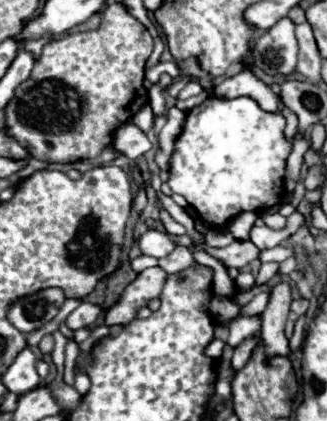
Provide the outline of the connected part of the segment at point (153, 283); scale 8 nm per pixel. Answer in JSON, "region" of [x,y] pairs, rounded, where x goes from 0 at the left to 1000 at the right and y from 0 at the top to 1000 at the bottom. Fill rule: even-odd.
{"region":[[[474,632],[474,637],[450,637],[437,641],[413,670],[401,670],[370,708],[333,732],[327,741],[327,774],[352,774],[352,770],[394,770],[401,760],[419,755],[419,741],[450,727],[462,713],[486,708],[492,689],[498,689],[498,670],[511,670],[517,651],[498,646],[498,637]]]}

